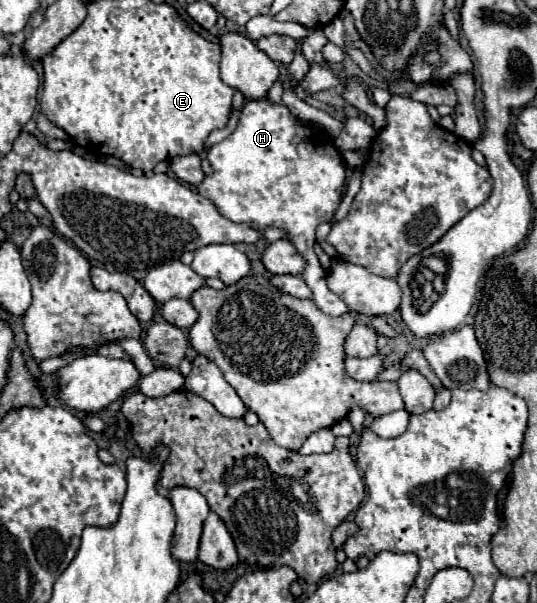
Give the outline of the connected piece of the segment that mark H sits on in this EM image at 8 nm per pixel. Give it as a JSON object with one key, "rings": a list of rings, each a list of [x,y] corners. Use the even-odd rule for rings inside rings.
{"rings":[[[268,99],[246,101],[246,105],[240,111],[238,127],[234,129],[234,133],[208,151],[214,173],[210,177],[204,177],[204,181],[198,185],[198,193],[202,193],[202,197],[210,199],[212,203],[216,203],[218,211],[234,223],[248,223],[250,227],[256,229],[280,227],[282,231],[286,231],[286,239],[296,247],[296,251],[300,251],[300,255],[304,255],[304,261],[308,263],[308,267],[300,277],[304,279],[304,283],[308,283],[312,291],[312,301],[326,315],[338,317],[344,315],[348,307],[338,295],[334,295],[326,287],[326,271],[322,269],[314,253],[314,243],[316,243],[314,231],[318,223],[330,221],[336,207],[340,205],[342,189],[346,181],[346,169],[342,163],[342,155],[334,147],[334,143],[310,143],[310,139],[306,139],[308,135],[310,129],[300,119],[296,119],[288,111],[288,107],[272,105]]]}

